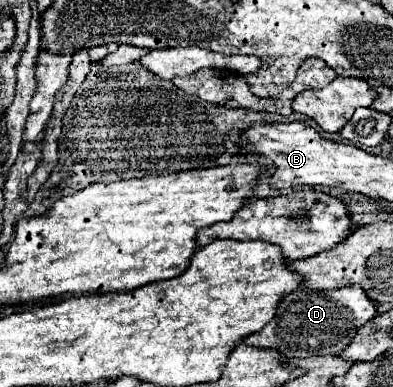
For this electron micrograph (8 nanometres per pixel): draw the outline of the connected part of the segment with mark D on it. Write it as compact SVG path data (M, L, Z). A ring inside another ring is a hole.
M345 285L341 289L317 291L309 287L299 287L287 295L267 327L245 337L245 343L263 349L277 349L287 357L313 357L315 353L341 353L355 333L377 315L377 303L367 297L359 285Z

